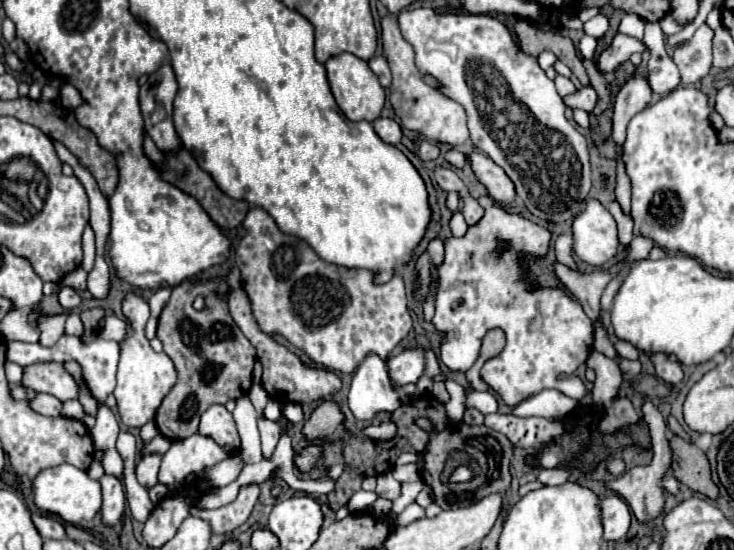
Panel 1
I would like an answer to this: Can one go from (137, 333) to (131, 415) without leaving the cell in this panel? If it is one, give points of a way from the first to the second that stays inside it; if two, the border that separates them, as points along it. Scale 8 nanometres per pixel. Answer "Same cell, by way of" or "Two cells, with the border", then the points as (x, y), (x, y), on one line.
Same cell, by way of (137, 374)

